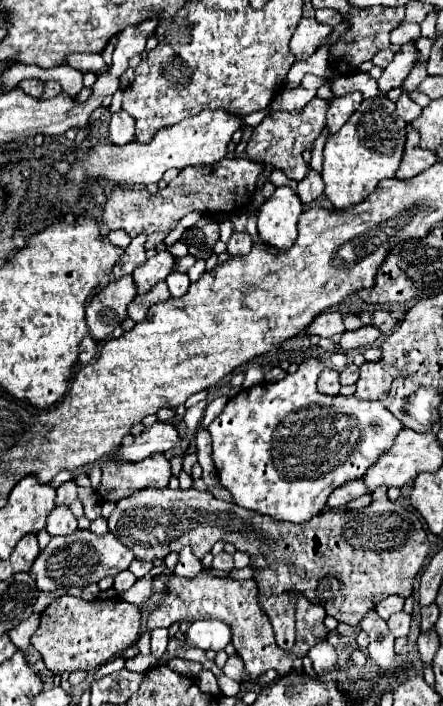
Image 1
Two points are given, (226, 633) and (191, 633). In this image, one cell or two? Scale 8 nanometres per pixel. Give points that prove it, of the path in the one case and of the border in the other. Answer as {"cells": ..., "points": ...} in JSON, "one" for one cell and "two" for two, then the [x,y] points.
{"cells":"one","points":[[208,637]]}

